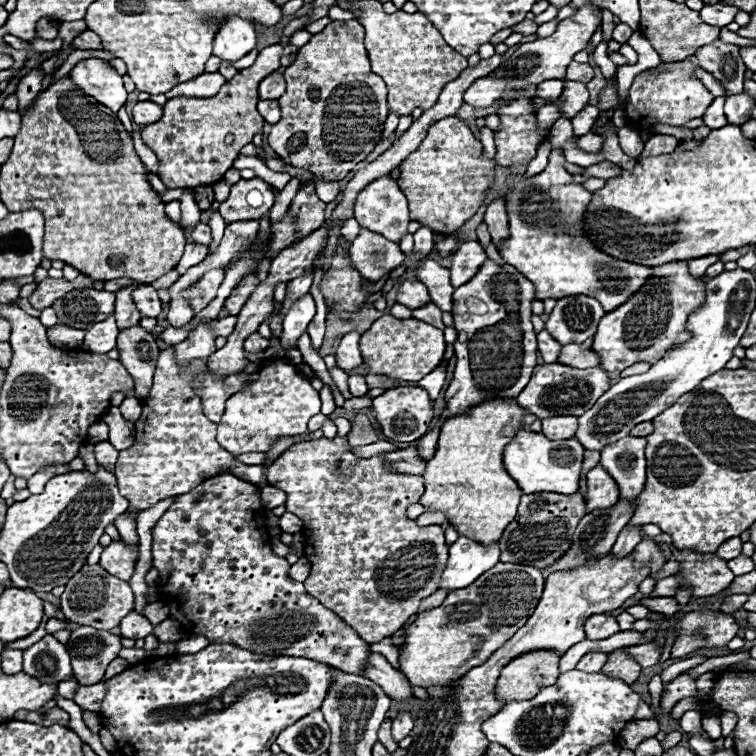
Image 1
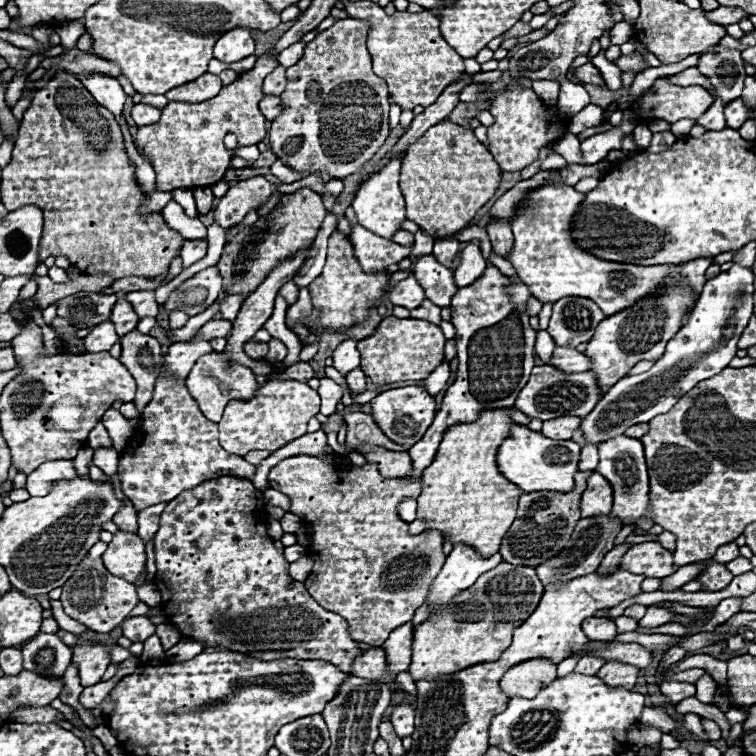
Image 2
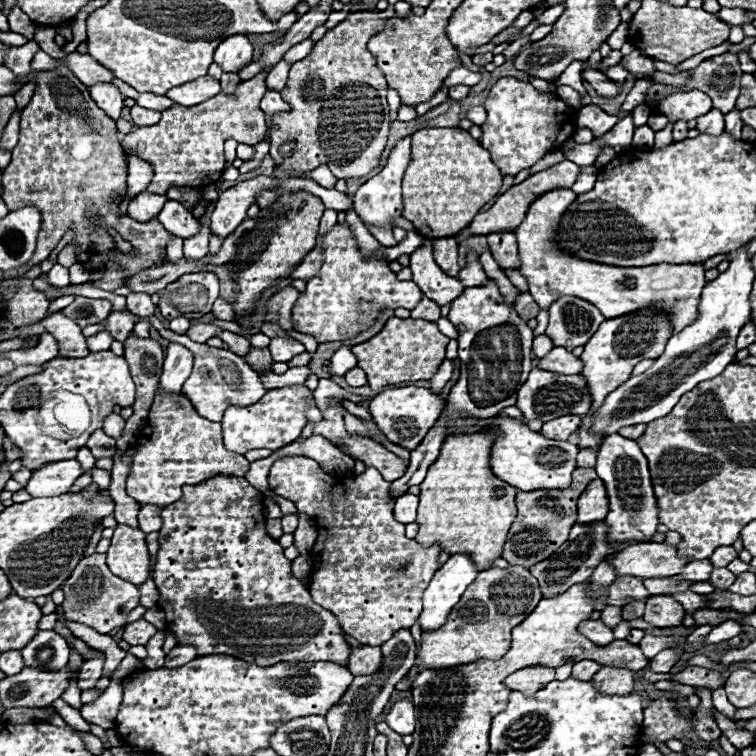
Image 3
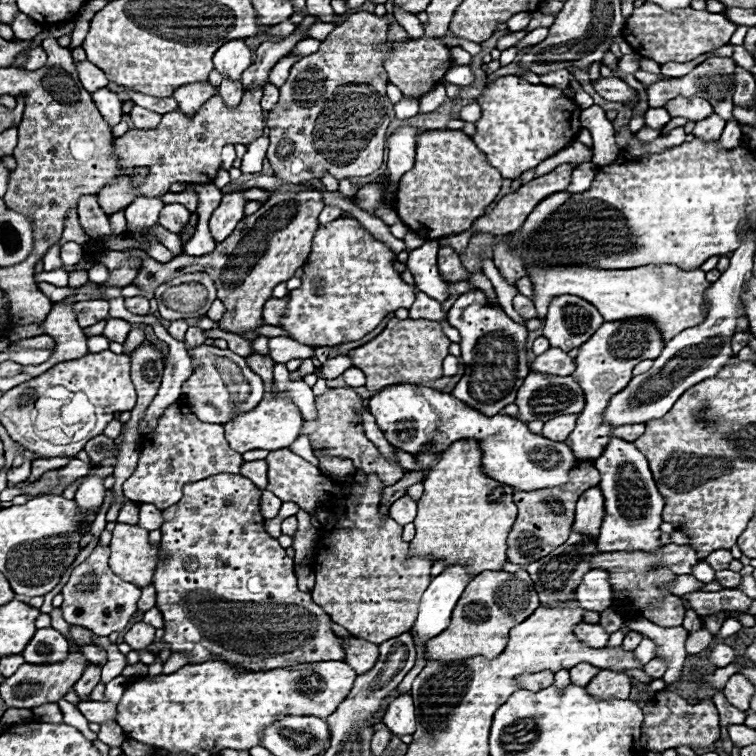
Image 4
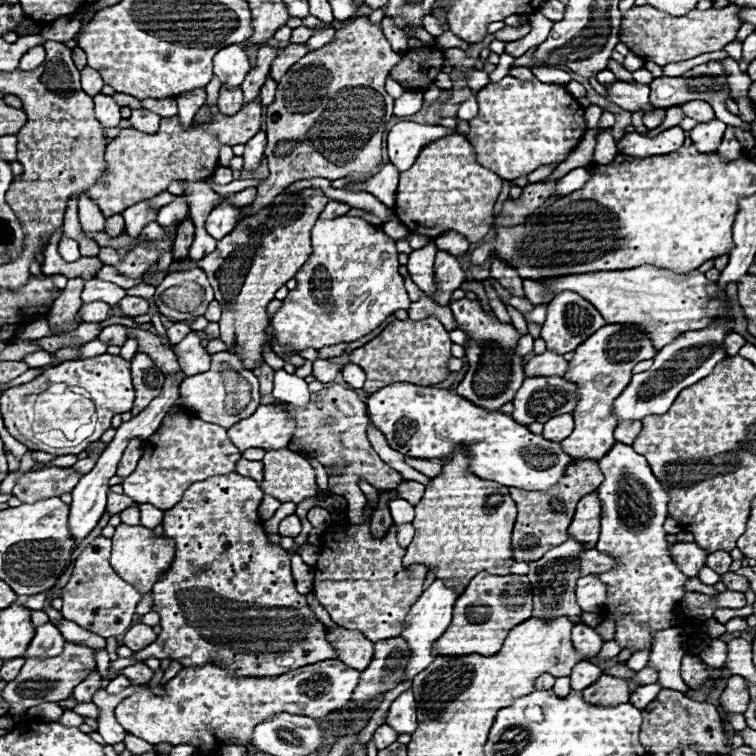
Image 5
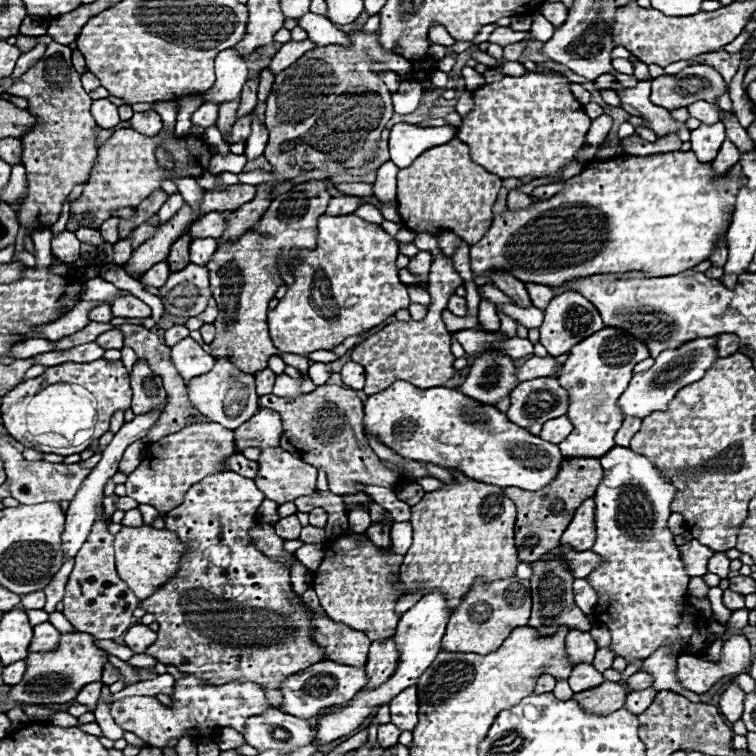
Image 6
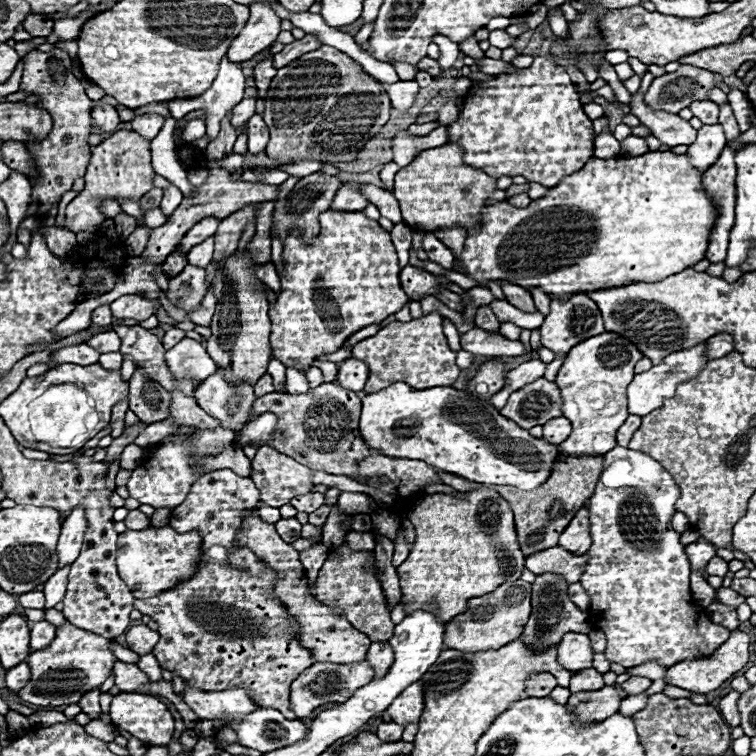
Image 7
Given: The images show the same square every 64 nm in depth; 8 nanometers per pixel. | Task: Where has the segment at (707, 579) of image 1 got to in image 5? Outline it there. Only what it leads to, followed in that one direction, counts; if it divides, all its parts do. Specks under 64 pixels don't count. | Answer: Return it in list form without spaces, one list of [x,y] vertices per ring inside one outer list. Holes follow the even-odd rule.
[[[734,572],[722,574],[722,582],[726,584],[726,588],[728,588],[728,590],[734,590],[734,592],[746,592],[746,590],[750,588],[748,578],[738,576],[738,574],[734,574]]]

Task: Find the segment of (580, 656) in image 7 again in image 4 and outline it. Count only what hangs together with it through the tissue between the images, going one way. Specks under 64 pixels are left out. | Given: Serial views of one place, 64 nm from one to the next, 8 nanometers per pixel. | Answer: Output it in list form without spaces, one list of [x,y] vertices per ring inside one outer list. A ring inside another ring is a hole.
[[[580,622],[574,626],[574,634],[580,642],[584,642],[586,646],[590,648],[604,648],[606,642],[608,642],[608,634],[602,630],[600,624],[586,624],[586,622]]]

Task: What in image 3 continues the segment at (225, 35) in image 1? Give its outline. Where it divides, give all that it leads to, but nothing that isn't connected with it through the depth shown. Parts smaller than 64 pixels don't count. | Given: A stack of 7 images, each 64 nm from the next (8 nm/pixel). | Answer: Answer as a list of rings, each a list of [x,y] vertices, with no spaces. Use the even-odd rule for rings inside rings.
[[[242,34],[230,36],[216,48],[214,62],[224,72],[240,72],[244,66],[252,62],[252,44]]]

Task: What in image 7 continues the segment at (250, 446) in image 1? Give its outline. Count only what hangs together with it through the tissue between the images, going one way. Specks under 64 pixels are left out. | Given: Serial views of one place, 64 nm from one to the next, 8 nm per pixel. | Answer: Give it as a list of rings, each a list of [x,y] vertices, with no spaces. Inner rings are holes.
[[[262,414],[258,418],[254,418],[252,422],[248,422],[240,432],[238,432],[238,446],[248,446],[250,442],[266,442],[270,440],[274,426],[276,426],[276,416],[274,414]]]

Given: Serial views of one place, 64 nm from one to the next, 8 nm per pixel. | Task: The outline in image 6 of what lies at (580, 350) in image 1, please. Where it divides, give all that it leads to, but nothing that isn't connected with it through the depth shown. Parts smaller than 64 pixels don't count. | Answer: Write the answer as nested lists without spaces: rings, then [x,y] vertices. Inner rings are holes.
[[[532,356],[530,360],[526,360],[520,368],[518,368],[518,382],[524,382],[526,378],[550,377],[554,370],[554,358],[538,358]]]

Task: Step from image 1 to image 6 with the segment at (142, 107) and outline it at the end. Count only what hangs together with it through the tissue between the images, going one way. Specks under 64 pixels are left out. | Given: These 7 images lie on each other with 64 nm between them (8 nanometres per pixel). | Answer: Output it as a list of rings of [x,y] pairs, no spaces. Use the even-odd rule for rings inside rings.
[[[134,112],[130,124],[134,130],[146,136],[156,136],[162,130],[162,118],[156,112]]]

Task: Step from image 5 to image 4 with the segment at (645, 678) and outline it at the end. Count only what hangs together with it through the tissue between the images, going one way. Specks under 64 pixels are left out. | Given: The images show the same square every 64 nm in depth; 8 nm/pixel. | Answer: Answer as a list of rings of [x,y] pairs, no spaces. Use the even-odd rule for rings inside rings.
[[[654,658],[654,660],[650,660],[642,670],[644,670],[646,676],[650,676],[650,678],[662,678],[662,674],[666,672],[666,666],[664,666],[662,660]]]

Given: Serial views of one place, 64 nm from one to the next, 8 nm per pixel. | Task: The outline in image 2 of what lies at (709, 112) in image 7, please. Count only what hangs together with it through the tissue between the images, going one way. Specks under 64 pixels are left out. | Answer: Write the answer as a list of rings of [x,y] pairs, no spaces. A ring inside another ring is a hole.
[[[658,78],[654,86],[634,102],[632,112],[644,122],[648,122],[648,118],[664,118],[666,122],[674,124],[682,118],[700,118],[712,106],[712,102],[714,98],[702,86],[682,88]]]

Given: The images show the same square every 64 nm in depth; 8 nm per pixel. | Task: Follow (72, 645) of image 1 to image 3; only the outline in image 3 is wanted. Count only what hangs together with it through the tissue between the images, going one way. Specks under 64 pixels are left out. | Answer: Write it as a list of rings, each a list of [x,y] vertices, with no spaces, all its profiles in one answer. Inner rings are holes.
[[[94,656],[90,660],[84,660],[80,674],[78,674],[78,688],[82,692],[94,688],[102,676],[102,668],[104,668],[104,656]]]

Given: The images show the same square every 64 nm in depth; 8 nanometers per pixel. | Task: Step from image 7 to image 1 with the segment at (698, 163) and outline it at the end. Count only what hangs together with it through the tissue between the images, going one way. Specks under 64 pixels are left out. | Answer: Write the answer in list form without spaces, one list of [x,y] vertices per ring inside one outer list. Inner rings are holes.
[[[718,96],[718,98],[714,98],[714,102],[712,102],[710,108],[706,110],[706,114],[702,116],[702,120],[704,120],[704,124],[706,124],[708,128],[716,130],[718,126],[726,126],[726,124],[728,124],[728,122],[726,122],[726,116],[724,116],[724,112],[722,112],[722,106],[724,106],[724,96]]]

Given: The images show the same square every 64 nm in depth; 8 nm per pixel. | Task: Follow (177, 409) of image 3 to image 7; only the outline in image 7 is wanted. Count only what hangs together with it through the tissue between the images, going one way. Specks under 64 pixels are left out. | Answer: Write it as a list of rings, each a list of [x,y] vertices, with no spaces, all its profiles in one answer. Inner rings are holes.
[[[216,428],[216,430],[198,430],[188,440],[160,444],[156,448],[156,454],[132,472],[132,476],[128,480],[130,496],[136,498],[140,504],[148,504],[154,508],[178,506],[186,498],[186,494],[190,492],[190,486],[198,480],[198,476],[194,474],[194,464],[198,462],[198,458],[222,452],[228,444],[234,442],[234,436],[236,434],[232,430],[218,430]]]

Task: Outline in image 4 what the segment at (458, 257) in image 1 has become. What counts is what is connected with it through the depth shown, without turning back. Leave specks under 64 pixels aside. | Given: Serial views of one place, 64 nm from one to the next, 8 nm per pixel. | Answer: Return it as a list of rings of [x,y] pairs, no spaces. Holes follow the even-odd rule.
[[[470,274],[468,280],[470,280],[478,290],[482,290],[482,292],[486,294],[488,302],[494,302],[494,306],[500,306],[500,304],[498,304],[498,298],[496,298],[496,292],[494,292],[490,280],[488,280],[484,274]]]

